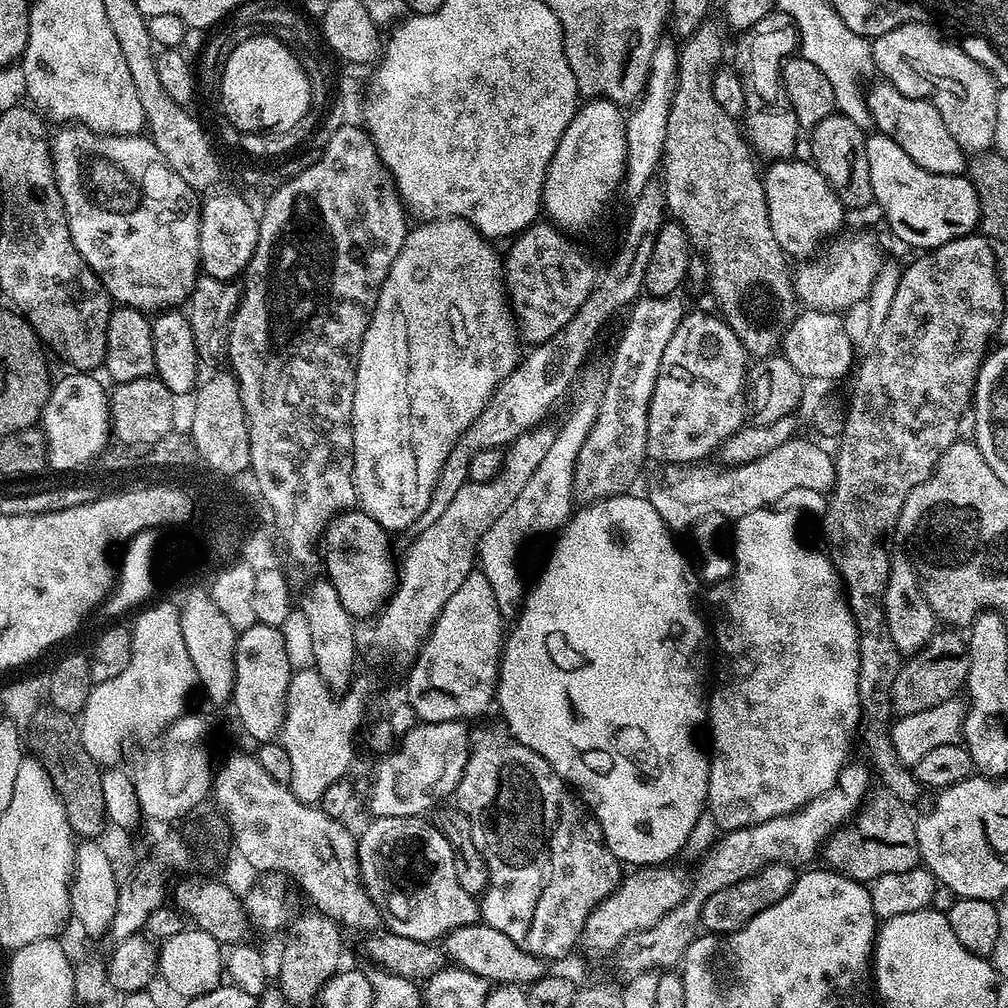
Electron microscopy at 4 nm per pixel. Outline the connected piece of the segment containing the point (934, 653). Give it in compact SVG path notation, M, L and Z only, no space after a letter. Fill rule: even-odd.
M937 630L922 646L922 650L909 655L901 665L891 695L892 711L897 717L906 714L918 714L921 710L930 710L942 702L953 699L956 692L968 683L967 655L952 656L952 636L948 630Z

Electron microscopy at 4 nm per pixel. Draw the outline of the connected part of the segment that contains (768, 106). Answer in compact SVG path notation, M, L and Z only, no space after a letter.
M773 10L741 36L744 37L736 44L734 67L744 91L742 131L757 157L765 156L768 162L791 157L795 153L792 151L796 148L796 135L801 135L802 129L794 118L794 106L790 106L780 71L785 60L797 51L796 24L786 13Z

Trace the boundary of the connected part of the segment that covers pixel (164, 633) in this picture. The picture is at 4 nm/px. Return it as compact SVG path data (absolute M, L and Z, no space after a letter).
M152 604L141 607L135 613L136 621L130 624L132 641L130 642L130 662L126 662L126 670L101 684L93 683L90 694L86 698L84 708L78 713L82 746L86 746L86 754L94 758L101 766L116 766L121 763L120 755L124 752L124 743L139 732L155 734L163 731L168 724L174 722L189 711L188 699L192 691L197 691L194 662L190 662L190 653L186 650L186 642L182 639L180 609L172 604Z

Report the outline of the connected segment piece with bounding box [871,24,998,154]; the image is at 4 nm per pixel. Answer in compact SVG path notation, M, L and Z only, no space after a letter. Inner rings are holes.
M903 24L875 37L871 46L875 71L880 71L884 75L881 77L902 94L930 101L962 151L987 152L995 145L998 85L959 44L945 38L931 24Z

